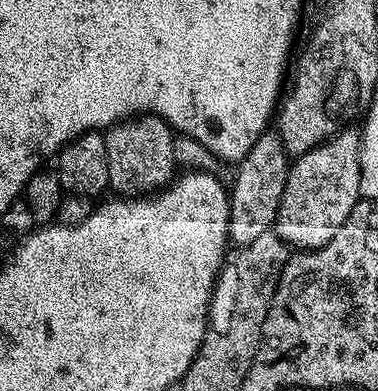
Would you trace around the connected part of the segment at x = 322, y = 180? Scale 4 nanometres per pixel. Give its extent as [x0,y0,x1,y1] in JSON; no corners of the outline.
[275,129,361,251]

